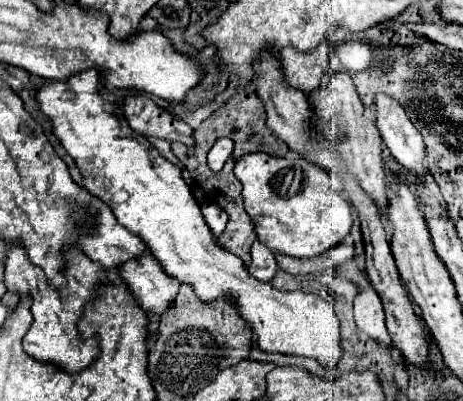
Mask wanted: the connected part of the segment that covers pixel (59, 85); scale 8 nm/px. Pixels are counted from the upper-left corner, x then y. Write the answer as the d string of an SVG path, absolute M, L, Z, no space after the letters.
M94 69L74 73L64 81L34 77L32 85L36 87L36 103L52 121L56 139L76 161L84 187L108 203L118 223L138 233L154 253L142 253L120 265L120 277L142 309L162 315L172 305L180 283L190 283L202 301L230 293L246 323L252 325L260 349L316 357L330 369L338 365L340 333L332 307L318 295L274 291L270 283L254 279L238 255L222 251L180 169L166 161L144 135L132 131L116 105L100 97Z

